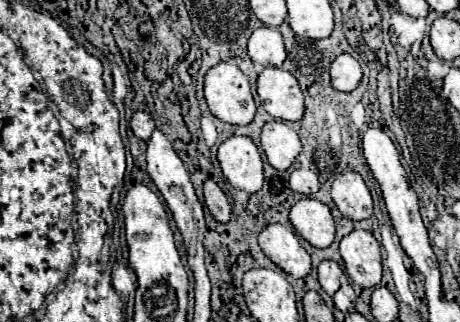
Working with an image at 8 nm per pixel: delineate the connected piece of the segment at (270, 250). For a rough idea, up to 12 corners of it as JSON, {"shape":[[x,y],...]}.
{"shape":[[274,223],[258,243],[294,279],[310,273],[310,255],[294,231]]}

